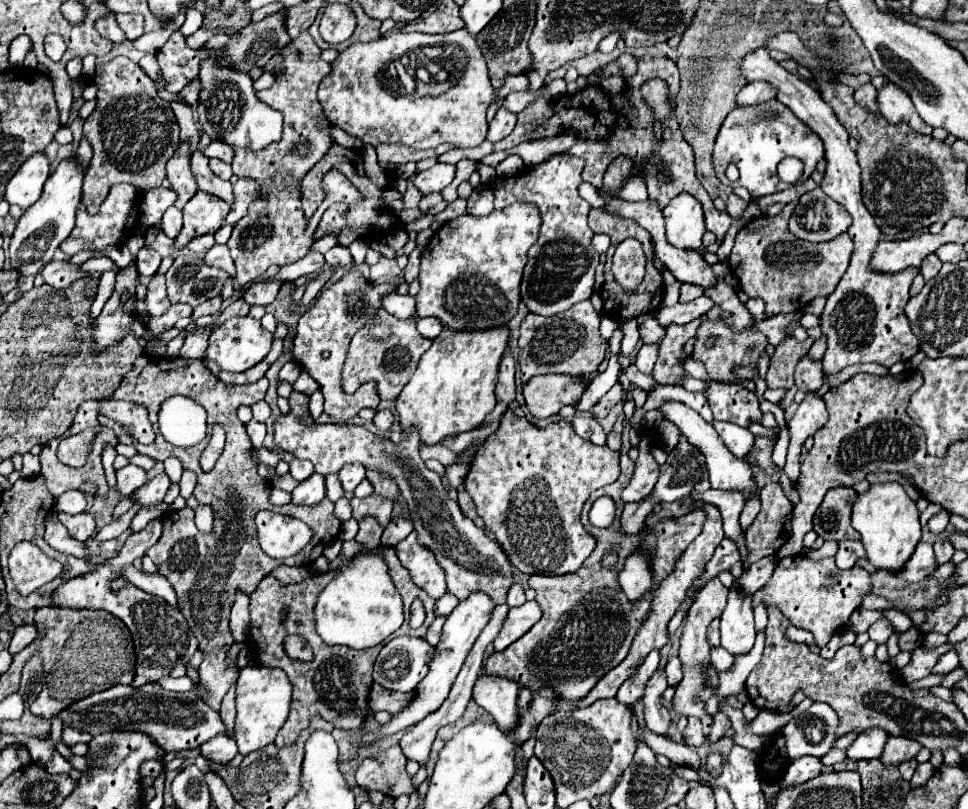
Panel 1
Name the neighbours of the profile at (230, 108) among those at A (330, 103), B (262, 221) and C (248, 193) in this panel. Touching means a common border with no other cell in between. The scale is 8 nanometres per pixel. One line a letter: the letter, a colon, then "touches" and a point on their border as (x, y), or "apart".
A: apart
B: touches (281, 131)
C: apart

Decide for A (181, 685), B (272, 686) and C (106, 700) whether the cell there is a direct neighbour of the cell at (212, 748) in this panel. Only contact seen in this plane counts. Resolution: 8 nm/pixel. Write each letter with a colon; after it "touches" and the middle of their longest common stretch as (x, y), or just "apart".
A: apart
B: touches (236, 743)
C: touches (212, 738)

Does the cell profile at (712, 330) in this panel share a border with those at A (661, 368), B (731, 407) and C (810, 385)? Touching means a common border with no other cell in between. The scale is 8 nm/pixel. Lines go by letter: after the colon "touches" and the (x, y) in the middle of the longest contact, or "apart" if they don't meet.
A: touches (697, 329)
B: touches (726, 382)
C: apart

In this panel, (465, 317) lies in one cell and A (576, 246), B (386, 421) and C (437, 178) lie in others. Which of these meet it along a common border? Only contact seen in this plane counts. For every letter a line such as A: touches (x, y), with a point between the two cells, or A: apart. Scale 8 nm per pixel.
A: touches (532, 244)
B: apart
C: apart

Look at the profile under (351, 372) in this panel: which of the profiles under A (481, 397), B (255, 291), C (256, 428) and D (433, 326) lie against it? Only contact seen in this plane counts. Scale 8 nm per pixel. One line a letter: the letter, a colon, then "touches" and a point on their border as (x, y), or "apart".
A: touches (415, 370)
B: apart
C: apart
D: touches (419, 332)

